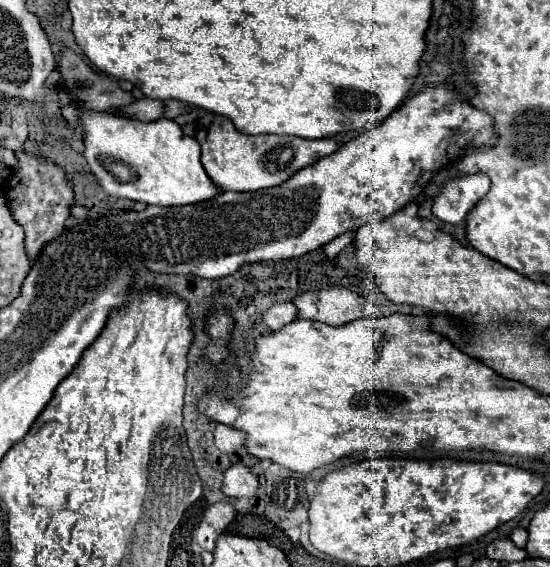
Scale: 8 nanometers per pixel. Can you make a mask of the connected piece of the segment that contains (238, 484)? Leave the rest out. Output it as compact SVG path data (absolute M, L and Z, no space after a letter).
M234 464L224 472L222 494L228 498L252 498L258 488L258 478L244 464Z

